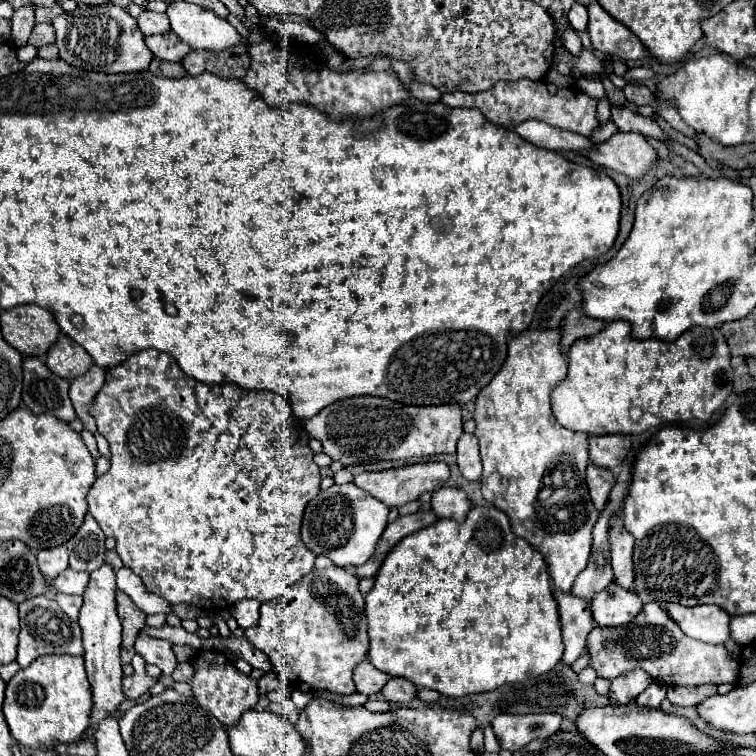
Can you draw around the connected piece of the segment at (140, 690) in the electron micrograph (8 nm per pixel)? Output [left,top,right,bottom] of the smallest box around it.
[124,654,158,700]

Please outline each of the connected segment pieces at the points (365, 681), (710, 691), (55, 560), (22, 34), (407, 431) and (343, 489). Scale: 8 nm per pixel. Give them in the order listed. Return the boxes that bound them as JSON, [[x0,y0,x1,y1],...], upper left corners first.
[[354,660,388,696],[668,686,716,706],[38,546,68,580],[12,6,34,46],[304,396,462,468],[302,484,390,566]]

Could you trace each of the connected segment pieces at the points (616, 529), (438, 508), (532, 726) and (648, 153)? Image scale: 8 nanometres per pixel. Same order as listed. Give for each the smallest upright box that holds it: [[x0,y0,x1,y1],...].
[[610,516,634,592],[432,488,470,522],[492,714,562,752],[586,132,658,180]]

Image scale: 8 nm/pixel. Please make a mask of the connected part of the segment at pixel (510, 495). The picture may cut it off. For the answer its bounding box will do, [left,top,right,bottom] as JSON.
[474,330,600,592]

